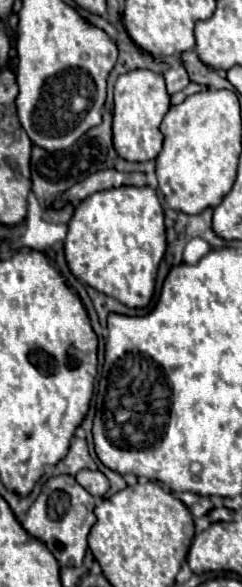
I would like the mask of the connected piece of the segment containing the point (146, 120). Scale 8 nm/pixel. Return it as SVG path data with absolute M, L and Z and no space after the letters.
M133 70L121 74L115 82L115 110L113 110L113 144L121 158L131 162L155 160L163 146L161 120L171 106L171 96L165 88L165 78L149 70Z

